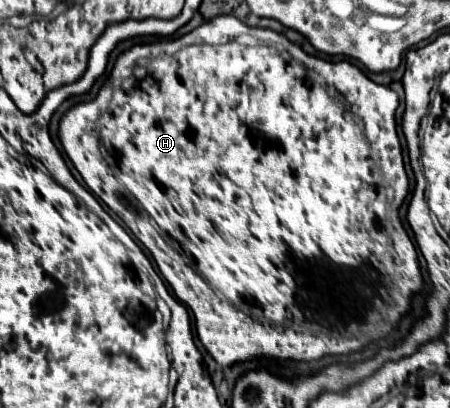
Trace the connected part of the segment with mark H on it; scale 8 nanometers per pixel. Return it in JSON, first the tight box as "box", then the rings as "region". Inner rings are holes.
{"box":[59,16,423,366],"region":[[[223,16],[223,18],[215,18],[215,22],[205,22],[205,24],[201,24],[201,26],[199,26],[199,28],[195,28],[195,30],[193,30],[193,32],[189,32],[189,34],[185,34],[185,36],[181,36],[181,38],[179,38],[179,40],[175,40],[175,39],[168,39],[168,40],[163,40],[163,42],[159,42],[159,41],[154,41],[154,42],[151,42],[151,43],[142,43],[142,44],[137,44],[137,45],[134,45],[134,46],[133,46],[133,47],[132,47],[132,48],[130,48],[130,49],[129,49],[129,50],[127,50],[127,51],[125,51],[125,52],[124,52],[124,53],[125,53],[125,54],[121,54],[121,55],[120,55],[120,56],[119,56],[119,57],[118,57],[118,59],[117,59],[117,62],[116,62],[116,64],[115,64],[115,65],[135,65],[135,66],[137,66],[137,65],[136,65],[136,63],[137,63],[137,62],[138,62],[138,60],[140,60],[140,62],[141,62],[141,63],[144,63],[144,62],[145,62],[145,61],[149,61],[149,60],[151,60],[151,57],[152,57],[152,59],[153,59],[153,60],[151,60],[151,62],[149,62],[149,66],[147,66],[147,76],[145,76],[145,78],[143,78],[143,80],[137,80],[137,78],[129,78],[129,80],[125,80],[125,82],[123,82],[123,86],[121,86],[121,80],[123,80],[123,76],[119,76],[119,72],[117,72],[117,70],[115,70],[115,76],[113,76],[113,78],[111,78],[111,80],[109,80],[109,84],[107,84],[107,86],[103,86],[103,92],[101,92],[101,94],[99,94],[99,98],[97,98],[97,100],[93,100],[93,102],[83,102],[83,104],[77,104],[77,106],[75,106],[75,108],[71,108],[71,110],[69,110],[69,112],[67,112],[67,114],[65,114],[65,116],[63,116],[63,118],[61,118],[61,122],[59,122],[59,138],[61,138],[61,144],[63,144],[63,150],[65,150],[65,152],[67,152],[67,156],[69,156],[69,158],[71,158],[71,162],[73,162],[73,166],[75,166],[75,168],[77,168],[77,170],[79,170],[79,174],[81,174],[81,178],[83,178],[83,182],[85,182],[85,184],[87,184],[87,188],[89,188],[89,190],[91,190],[91,192],[93,192],[93,194],[95,194],[95,196],[97,196],[97,198],[99,198],[99,200],[101,200],[101,202],[105,202],[105,206],[109,206],[109,210],[111,210],[111,212],[115,212],[115,214],[117,214],[117,216],[119,216],[119,218],[121,218],[121,220],[123,220],[123,222],[125,222],[125,226],[127,226],[127,228],[129,228],[129,230],[131,230],[131,232],[133,232],[133,234],[135,234],[135,238],[137,238],[137,240],[139,240],[139,242],[143,242],[143,244],[145,244],[145,248],[147,248],[147,250],[149,250],[149,252],[151,252],[151,256],[153,256],[153,260],[155,260],[155,264],[157,264],[157,268],[159,268],[159,272],[161,272],[161,274],[163,274],[163,278],[165,278],[165,280],[167,280],[167,282],[169,282],[169,284],[171,284],[171,288],[173,288],[173,292],[175,292],[175,296],[177,296],[177,298],[179,298],[179,300],[181,300],[181,302],[183,302],[183,304],[185,304],[185,306],[189,306],[189,308],[191,308],[191,312],[193,312],[193,316],[195,316],[195,328],[197,328],[197,336],[199,336],[199,340],[201,340],[201,342],[203,342],[203,346],[205,346],[205,348],[207,348],[207,352],[209,352],[209,354],[211,354],[211,356],[213,356],[213,358],[215,358],[215,360],[217,360],[217,364],[221,364],[221,366],[231,366],[231,364],[235,364],[235,362],[240,362],[240,361],[247,361],[247,360],[256,360],[256,359],[259,359],[259,358],[261,358],[261,357],[270,357],[270,358],[274,358],[274,359],[276,359],[276,360],[279,360],[279,361],[287,361],[287,360],[289,360],[289,358],[291,358],[291,360],[295,360],[295,361],[305,361],[305,362],[309,362],[309,361],[310,361],[310,362],[311,362],[311,361],[317,361],[317,360],[319,360],[319,359],[322,359],[322,358],[324,358],[324,357],[325,357],[325,356],[339,356],[339,355],[349,355],[349,354],[350,354],[350,353],[351,353],[351,351],[355,351],[355,352],[356,352],[356,351],[359,351],[359,350],[363,350],[363,349],[364,349],[364,348],[365,348],[365,347],[366,347],[366,345],[369,345],[369,344],[371,344],[371,343],[372,343],[372,342],[374,342],[374,341],[379,341],[379,340],[381,340],[381,339],[385,339],[385,338],[386,338],[386,337],[387,337],[387,336],[388,336],[388,335],[389,335],[389,334],[390,334],[390,333],[392,333],[392,332],[393,332],[393,329],[394,329],[394,328],[395,328],[395,326],[396,326],[396,325],[397,325],[397,324],[398,324],[398,322],[399,322],[399,320],[400,320],[400,318],[401,318],[401,317],[399,317],[399,316],[403,316],[403,315],[404,315],[404,314],[405,314],[405,313],[406,313],[406,312],[407,312],[407,311],[408,311],[408,310],[409,310],[409,308],[410,308],[410,298],[411,298],[411,295],[412,295],[412,294],[413,294],[413,292],[417,292],[417,290],[421,290],[421,286],[423,286],[423,280],[421,280],[421,272],[419,272],[419,264],[417,264],[417,252],[415,252],[415,246],[413,246],[413,242],[411,242],[411,238],[409,238],[409,236],[407,236],[407,232],[405,232],[405,228],[403,228],[403,226],[401,226],[401,220],[399,220],[399,214],[397,214],[397,210],[399,210],[399,206],[401,206],[401,202],[403,202],[403,198],[405,198],[405,194],[407,194],[407,186],[409,186],[409,182],[407,182],[407,174],[405,174],[405,166],[403,166],[403,156],[401,156],[401,144],[399,144],[399,138],[397,138],[397,130],[395,130],[395,110],[397,110],[397,106],[399,106],[399,98],[397,98],[397,94],[395,94],[395,92],[393,92],[393,90],[391,90],[391,88],[387,88],[387,86],[379,86],[379,84],[375,84],[375,82],[371,82],[371,80],[369,80],[369,78],[367,78],[367,76],[365,76],[365,74],[363,74],[363,72],[361,72],[361,70],[359,70],[359,68],[357,68],[357,66],[353,66],[353,64],[349,64],[349,62],[347,62],[347,61],[342,61],[342,62],[337,62],[337,63],[331,63],[331,62],[327,62],[327,61],[325,61],[325,60],[319,60],[319,58],[317,58],[317,57],[314,57],[314,56],[311,56],[311,55],[309,55],[309,54],[307,54],[307,53],[306,53],[306,52],[305,52],[305,51],[304,51],[304,50],[301,50],[301,46],[299,46],[299,45],[298,45],[298,44],[295,44],[295,43],[293,43],[293,42],[291,42],[291,41],[289,41],[289,40],[288,40],[288,39],[287,39],[287,38],[286,38],[286,37],[285,37],[285,36],[284,36],[284,35],[283,35],[283,34],[280,34],[280,33],[277,33],[277,32],[275,32],[275,31],[273,31],[273,30],[270,30],[270,29],[263,29],[263,28],[253,28],[253,27],[249,27],[249,26],[245,26],[245,24],[244,24],[244,23],[243,23],[243,22],[239,22],[239,20],[237,20],[237,18],[227,18],[227,16]],[[321,84],[323,84],[323,86],[325,86],[325,88],[327,88],[327,86],[333,86],[333,88],[335,88],[335,90],[337,90],[337,94],[341,94],[341,96],[339,96],[339,98],[345,98],[345,102],[347,102],[347,104],[349,104],[349,106],[345,106],[345,104],[339,104],[339,102],[337,102],[337,98],[329,98],[329,92],[327,92],[327,90],[325,90],[325,88],[323,88],[323,86],[321,86]],[[382,170],[383,170],[383,174],[385,174],[385,178],[387,178],[387,182],[389,182],[389,184],[391,184],[391,186],[393,186],[393,190],[395,190],[395,194],[393,194],[393,196],[395,196],[395,202],[393,202],[393,200],[391,200],[391,204],[389,204],[389,207],[388,207],[388,206],[387,206],[387,208],[385,208],[385,218],[381,218],[381,220],[379,220],[379,222],[377,222],[377,216],[375,216],[375,212],[376,212],[376,210],[377,210],[377,208],[381,208],[381,198],[367,198],[367,202],[365,202],[365,204],[363,204],[363,202],[357,202],[357,200],[351,200],[351,184],[357,184],[357,180],[355,180],[355,182],[351,182],[351,176],[357,176],[357,178],[359,178],[359,184],[361,184],[361,182],[365,182],[365,184],[375,184],[375,179],[382,179]],[[361,222],[363,222],[363,224],[365,224],[365,244],[357,244],[357,242],[355,242],[355,238],[357,238],[357,236],[363,236],[363,234],[359,234],[359,230],[351,230],[351,234],[349,234],[349,228],[357,228],[357,224],[361,224]],[[289,316],[291,316],[291,326],[287,326],[287,322],[285,322],[285,318],[289,318]],[[305,322],[311,322],[311,330],[303,330],[303,326],[305,326]]]}

